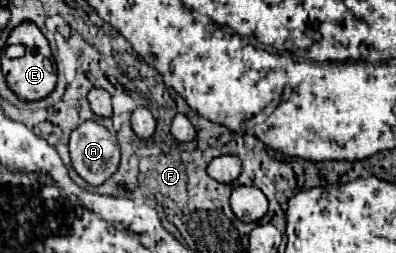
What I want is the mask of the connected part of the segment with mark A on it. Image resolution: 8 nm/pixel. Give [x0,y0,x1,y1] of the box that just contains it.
[70,122,120,186]

